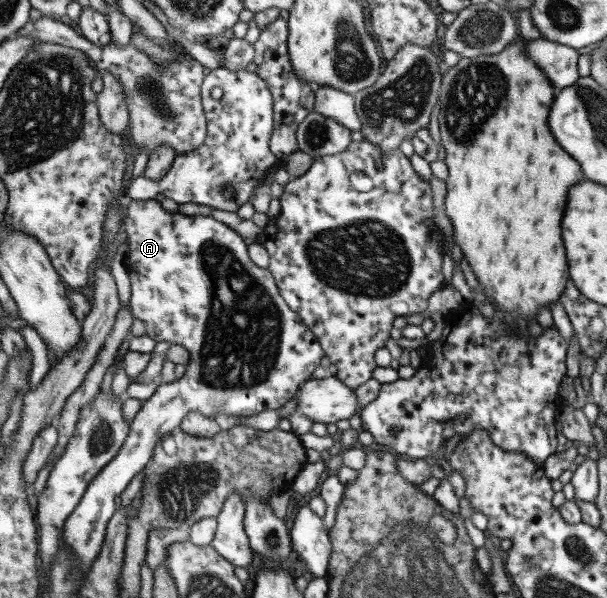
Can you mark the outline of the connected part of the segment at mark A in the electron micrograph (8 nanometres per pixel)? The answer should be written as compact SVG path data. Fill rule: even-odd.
M152 199L147 201L132 201L132 203L130 203L130 207L128 207L128 219L125 219L124 232L127 234L127 241L129 244L126 268L131 282L129 308L131 309L132 315L145 324L147 327L146 335L151 339L154 339L154 341L168 341L172 344L187 347L188 351L191 353L191 360L181 378L176 379L170 384L164 383L163 385L160 385L156 389L156 392L143 402L140 410L131 422L131 433L128 434L127 441L122 446L119 454L116 455L111 463L92 480L80 505L75 509L75 513L72 514L65 523L65 544L71 547L73 554L77 557L77 561L72 564L78 564L83 569L85 579L91 570L92 564L103 551L104 542L107 541L108 524L114 517L114 514L119 510L118 505L116 505L116 497L118 497L120 493L124 493L124 489L126 489L126 487L134 481L134 478L149 465L152 456L155 454L155 447L159 442L159 439L164 438L166 434L172 432L180 434L183 419L186 418L191 411L199 411L202 415L213 418L216 417L216 415L220 415L220 413L232 415L234 417L249 417L250 415L256 415L256 413L262 413L264 409L280 409L282 405L286 405L286 403L296 395L296 391L301 388L304 382L311 380L310 377L312 377L312 373L318 369L322 357L327 356L327 352L324 351L323 344L320 343L316 333L312 332L312 329L308 327L307 324L304 324L299 312L294 311L288 305L287 300L284 299L279 284L276 283L275 276L269 269L262 269L262 267L258 267L258 265L254 263L250 258L249 246L244 243L244 238L226 223L220 222L211 216L186 216L177 211L166 213L166 211L162 209L161 203Z

